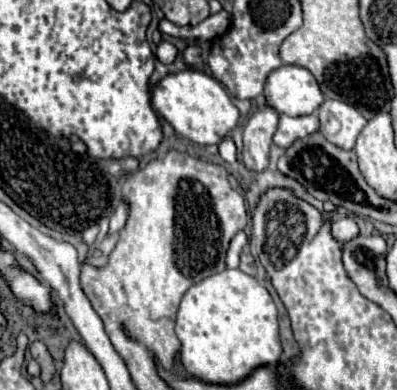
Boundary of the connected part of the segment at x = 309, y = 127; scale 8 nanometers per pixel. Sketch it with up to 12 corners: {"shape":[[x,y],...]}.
{"shape":[[315,114],[279,116],[275,144],[289,148],[319,130]]}

